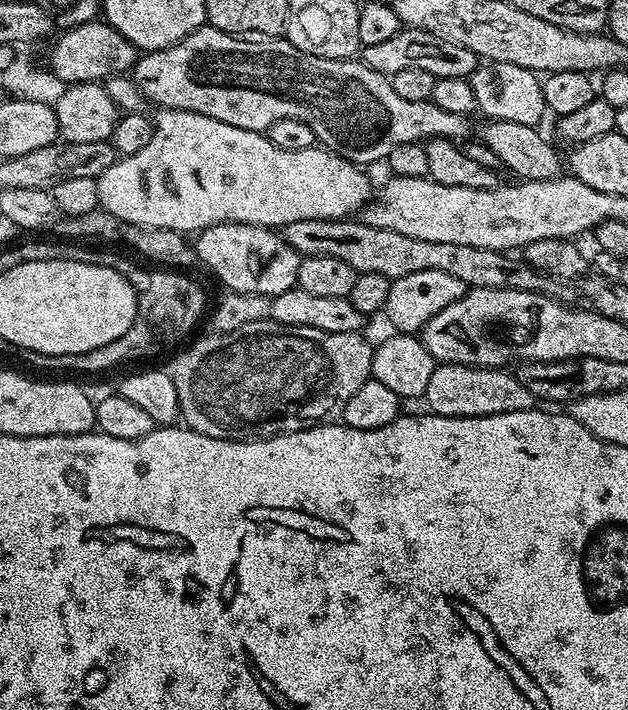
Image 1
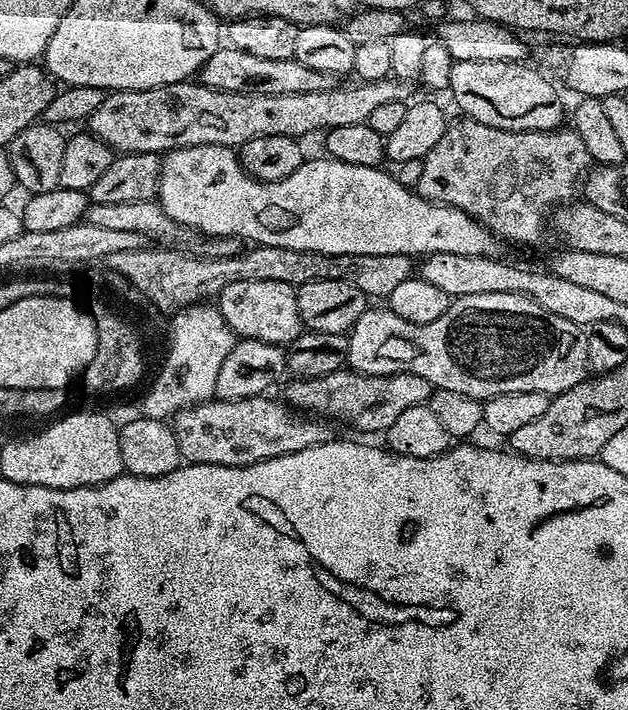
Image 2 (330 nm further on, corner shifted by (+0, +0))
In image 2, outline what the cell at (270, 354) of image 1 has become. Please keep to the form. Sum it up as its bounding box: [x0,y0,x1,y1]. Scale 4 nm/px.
[283,366,434,434]

